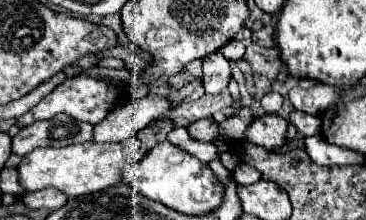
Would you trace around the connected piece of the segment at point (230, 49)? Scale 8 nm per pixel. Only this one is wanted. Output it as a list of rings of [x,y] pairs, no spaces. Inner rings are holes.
[[[230,40],[226,46],[220,48],[220,52],[228,58],[228,60],[240,60],[244,56],[244,44],[238,40]]]

